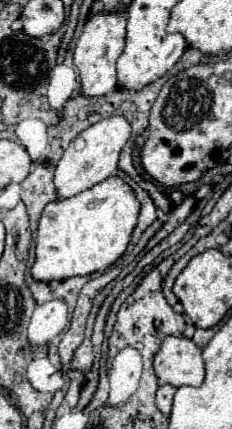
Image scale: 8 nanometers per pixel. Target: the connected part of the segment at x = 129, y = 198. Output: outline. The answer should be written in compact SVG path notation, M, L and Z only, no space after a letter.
M110 176L72 198L54 200L44 208L38 222L36 260L30 268L32 278L36 282L62 282L72 276L104 272L126 252L138 212L140 204L134 192L118 176Z

